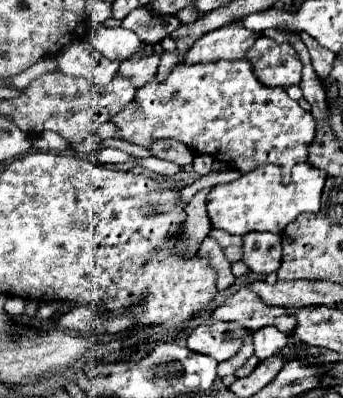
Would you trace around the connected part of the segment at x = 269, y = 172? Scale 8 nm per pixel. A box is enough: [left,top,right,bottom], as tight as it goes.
[209,162,327,234]

